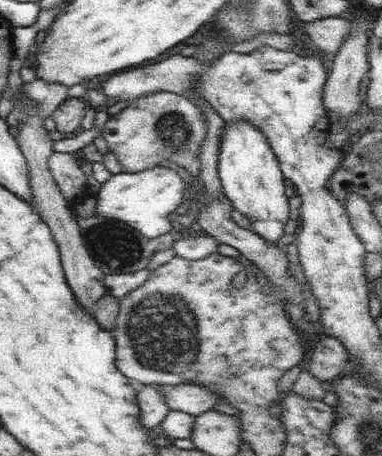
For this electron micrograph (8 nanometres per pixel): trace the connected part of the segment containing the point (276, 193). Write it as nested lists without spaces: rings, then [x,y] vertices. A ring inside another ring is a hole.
[[[249,120],[225,124],[221,130],[217,171],[223,192],[235,211],[251,220],[255,233],[278,246],[277,243],[285,234],[284,228],[289,221],[289,201],[285,196],[285,177],[267,142],[267,136]]]

